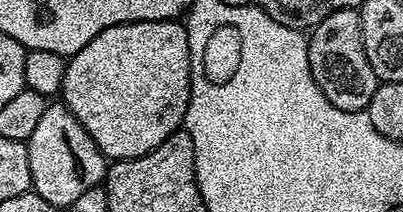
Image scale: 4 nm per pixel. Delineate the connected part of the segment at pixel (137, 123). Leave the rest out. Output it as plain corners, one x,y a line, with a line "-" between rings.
175,19
166,21
138,21
114,25
94,41
87,43
67,60
62,102
90,133
90,137
104,154
105,160
137,159
162,145
166,137
181,130
188,98
192,96
192,62
188,29

